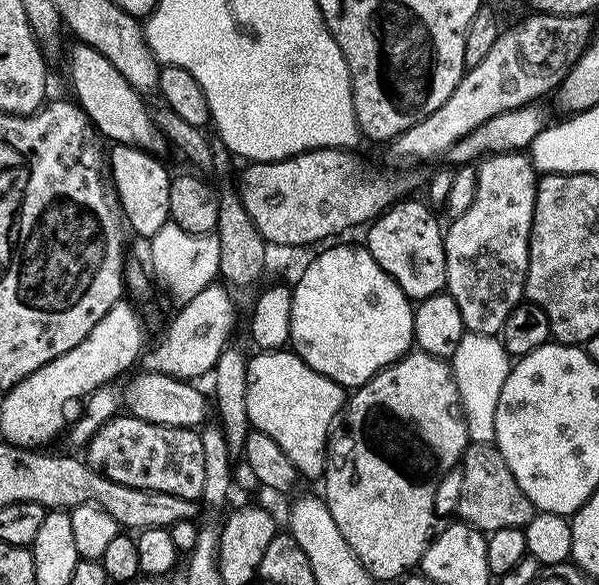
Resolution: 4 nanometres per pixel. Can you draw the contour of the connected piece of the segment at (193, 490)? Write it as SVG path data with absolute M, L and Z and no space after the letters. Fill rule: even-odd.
M117 414L88 439L86 451L90 467L97 468L114 482L122 482L122 486L160 490L162 494L178 494L178 498L200 500L206 461L199 431L162 426L131 414Z

